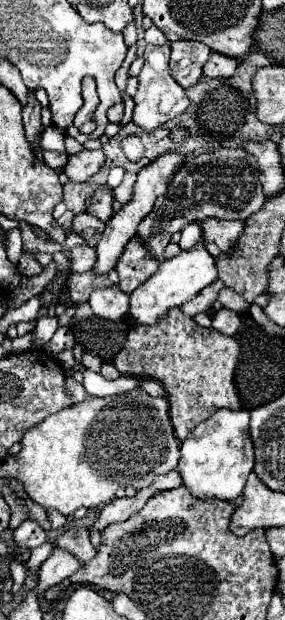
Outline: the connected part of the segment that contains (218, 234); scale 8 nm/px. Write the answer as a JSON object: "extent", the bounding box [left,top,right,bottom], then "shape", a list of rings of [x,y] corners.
{"extent":[202,219,244,259],"shape":[[[212,219],[212,221],[202,221],[204,225],[204,239],[208,241],[208,251],[212,253],[214,259],[228,257],[234,246],[238,243],[240,235],[244,233],[244,221]]]}

